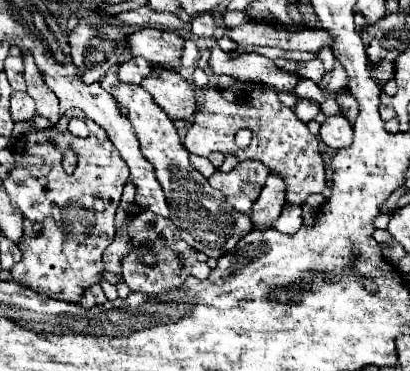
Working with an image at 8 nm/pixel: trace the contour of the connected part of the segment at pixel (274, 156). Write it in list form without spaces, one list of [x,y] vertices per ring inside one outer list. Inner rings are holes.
[[[253,83],[243,97],[239,97],[237,101],[227,101],[217,88],[208,88],[203,107],[199,107],[199,113],[189,127],[183,145],[189,153],[195,155],[209,155],[213,151],[221,151],[223,155],[235,155],[237,161],[261,161],[273,173],[279,173],[283,177],[283,183],[287,185],[285,199],[289,203],[303,205],[309,195],[323,193],[323,189],[327,187],[325,163],[319,151],[317,137],[309,133],[307,125],[293,111],[287,111],[287,107],[279,101],[277,95],[279,93],[273,87]],[[239,129],[249,129],[253,133],[251,145],[243,151],[239,151],[233,143],[235,131]]]

